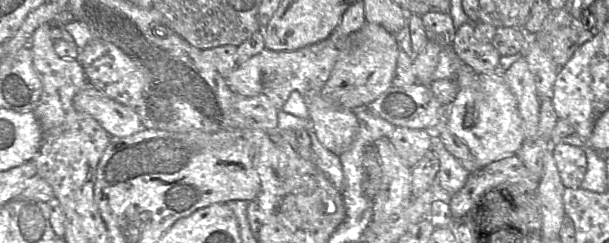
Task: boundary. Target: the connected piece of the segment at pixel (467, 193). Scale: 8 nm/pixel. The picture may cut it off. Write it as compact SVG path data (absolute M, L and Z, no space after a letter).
M517 154L496 160L470 173L466 184L448 201L454 218L462 218L476 207L483 195L501 183L517 185L522 192L535 193L539 177L532 174Z

